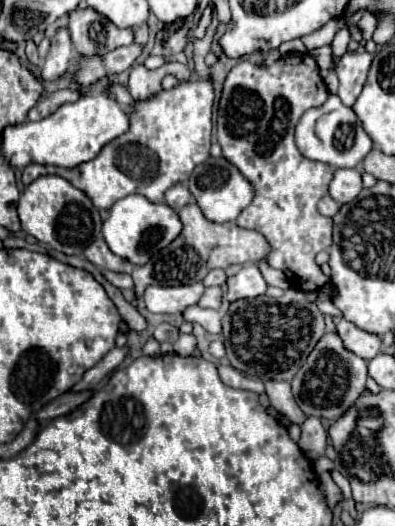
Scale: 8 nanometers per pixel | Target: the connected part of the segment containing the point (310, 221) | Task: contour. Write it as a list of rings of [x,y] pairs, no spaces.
[[[288,54],[282,56],[272,66],[258,66],[248,60],[238,62],[222,90],[220,106],[218,106],[218,124],[216,124],[216,138],[222,146],[222,156],[234,164],[242,176],[252,184],[254,188],[254,200],[248,208],[240,212],[236,218],[236,224],[240,228],[258,230],[266,236],[272,252],[266,258],[266,262],[272,268],[278,268],[286,274],[290,274],[290,282],[304,290],[304,292],[316,292],[320,290],[328,278],[322,274],[320,266],[314,262],[314,256],[320,250],[328,250],[332,244],[332,218],[326,218],[318,212],[316,204],[322,196],[328,194],[328,186],[334,176],[334,168],[322,162],[312,162],[300,154],[294,142],[294,128],[300,122],[302,114],[314,106],[322,106],[328,98],[326,84],[320,76],[320,68],[316,60],[310,54]]]

